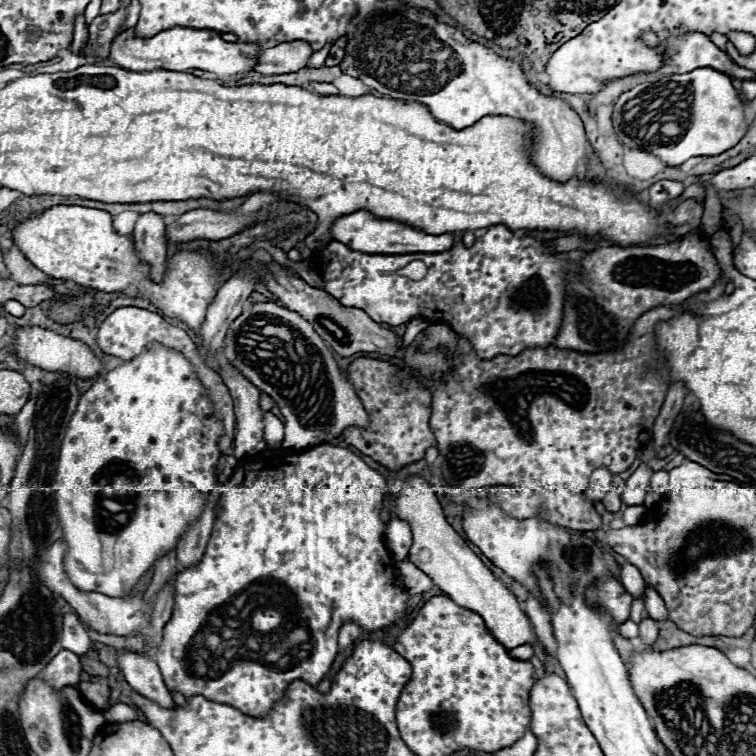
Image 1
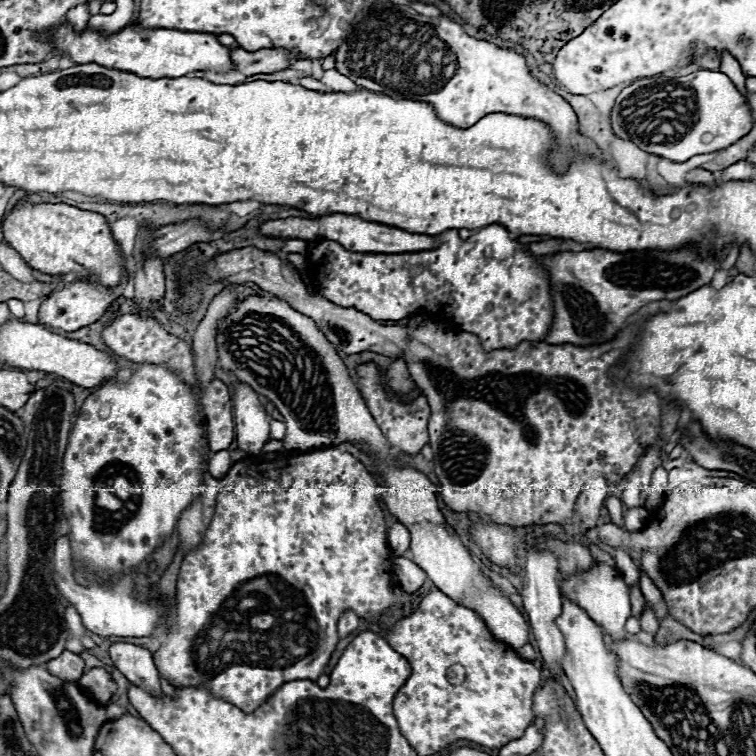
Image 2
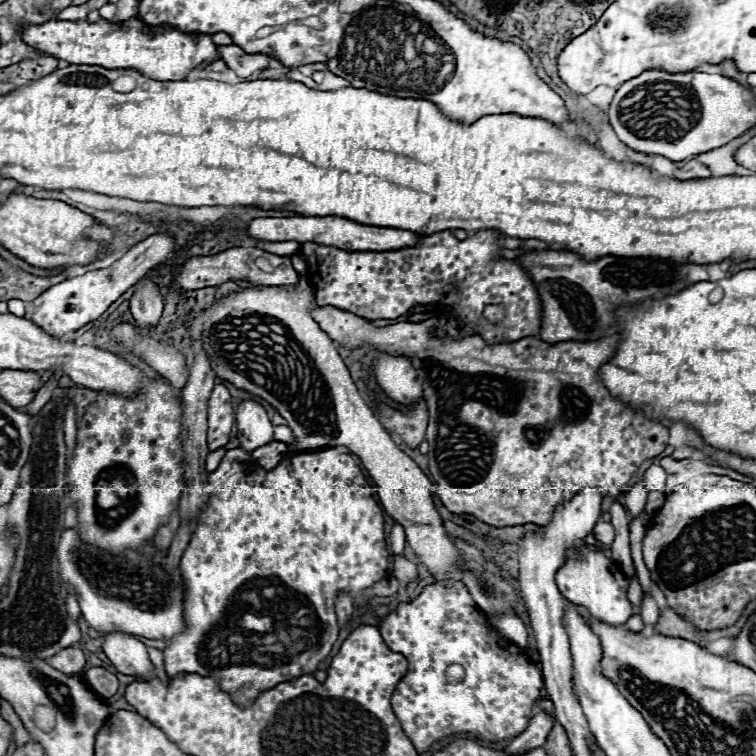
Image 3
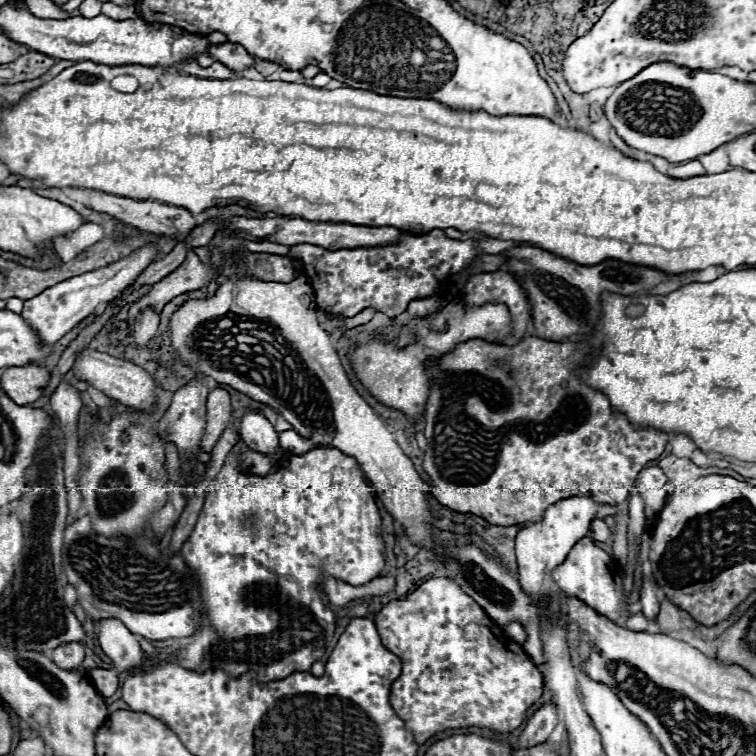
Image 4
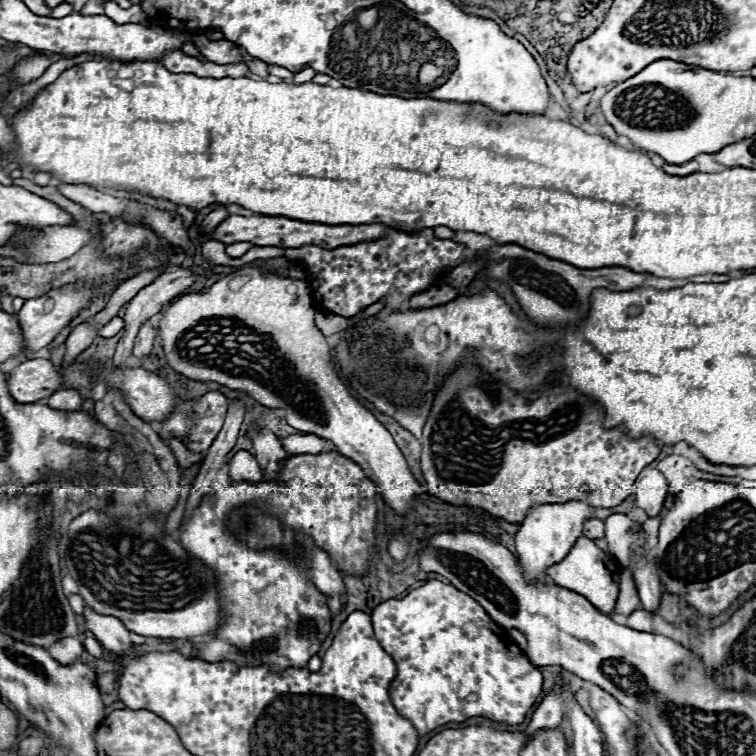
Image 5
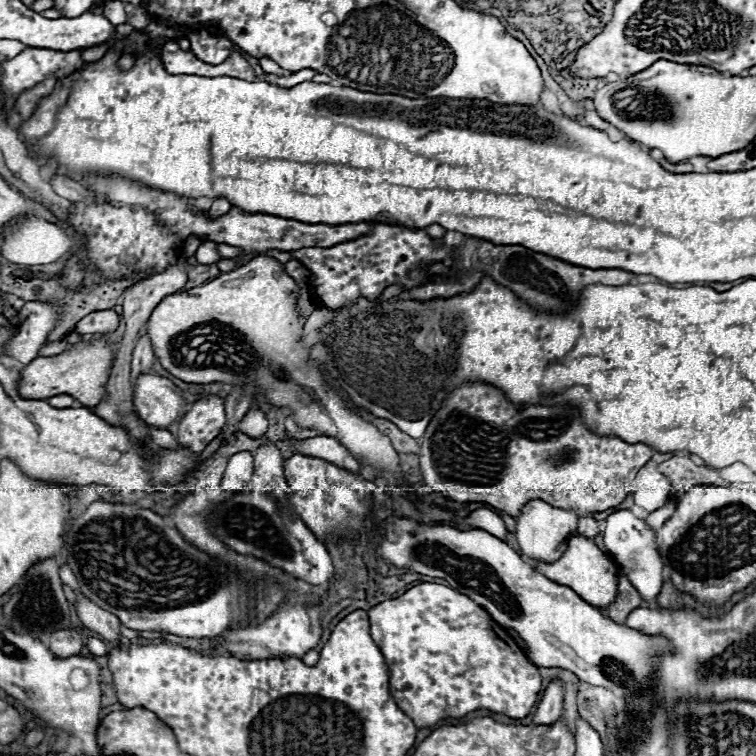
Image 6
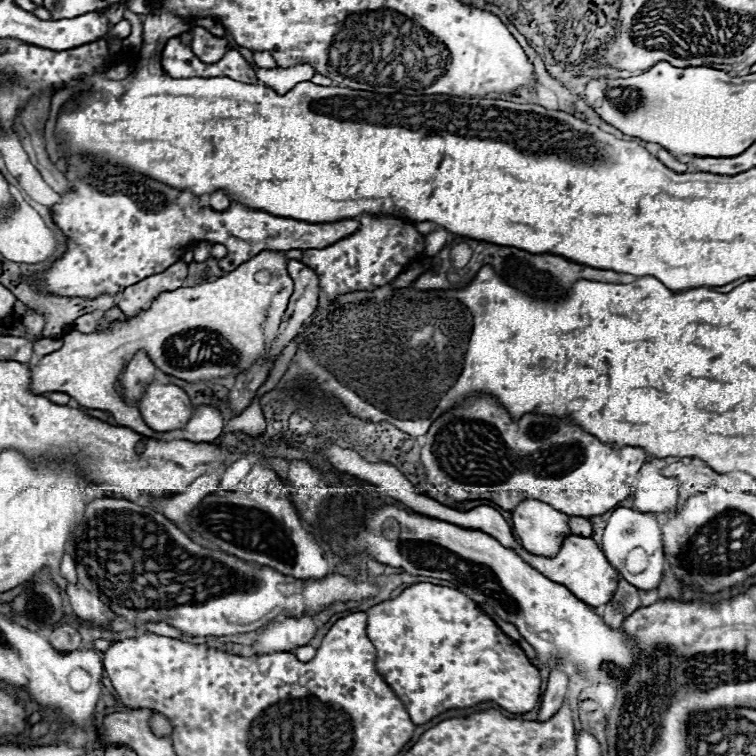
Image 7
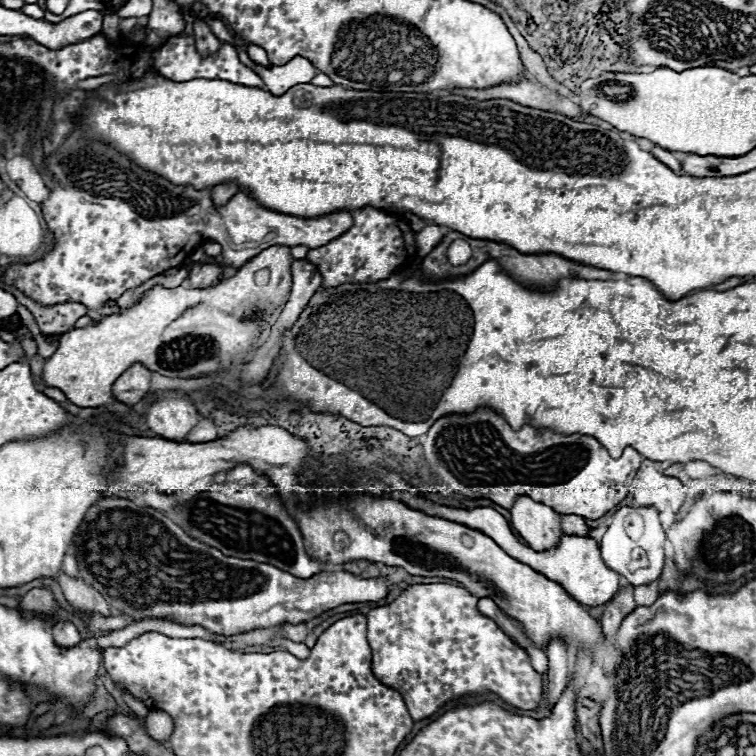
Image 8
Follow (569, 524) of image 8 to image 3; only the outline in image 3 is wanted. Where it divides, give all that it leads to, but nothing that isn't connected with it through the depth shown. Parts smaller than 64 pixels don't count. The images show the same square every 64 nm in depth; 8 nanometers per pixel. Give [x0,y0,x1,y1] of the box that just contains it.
[592,522,614,544]

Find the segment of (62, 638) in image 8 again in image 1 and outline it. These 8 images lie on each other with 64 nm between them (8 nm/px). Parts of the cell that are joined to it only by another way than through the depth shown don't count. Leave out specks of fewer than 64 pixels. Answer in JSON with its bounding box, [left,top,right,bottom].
[42,650,82,690]

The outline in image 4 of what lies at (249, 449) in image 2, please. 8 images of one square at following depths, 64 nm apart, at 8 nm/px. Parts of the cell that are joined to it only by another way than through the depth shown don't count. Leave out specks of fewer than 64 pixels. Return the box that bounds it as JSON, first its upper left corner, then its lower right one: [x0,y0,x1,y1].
[240,412,284,460]

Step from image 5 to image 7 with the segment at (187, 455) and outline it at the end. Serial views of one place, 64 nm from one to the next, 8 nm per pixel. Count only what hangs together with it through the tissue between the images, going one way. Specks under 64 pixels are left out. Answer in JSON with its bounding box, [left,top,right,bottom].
[30,250,294,440]

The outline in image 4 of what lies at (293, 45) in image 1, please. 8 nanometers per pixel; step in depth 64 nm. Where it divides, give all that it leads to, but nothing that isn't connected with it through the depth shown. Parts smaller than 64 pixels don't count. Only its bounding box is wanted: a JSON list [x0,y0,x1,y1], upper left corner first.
[206,44,254,72]

